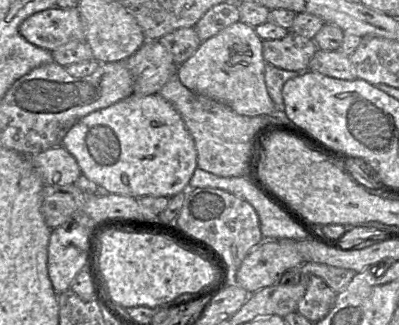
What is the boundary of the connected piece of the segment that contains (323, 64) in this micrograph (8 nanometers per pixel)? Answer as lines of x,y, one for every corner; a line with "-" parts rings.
318,49
309,62
308,70
340,80
350,81
357,78
349,56
345,56
339,51

